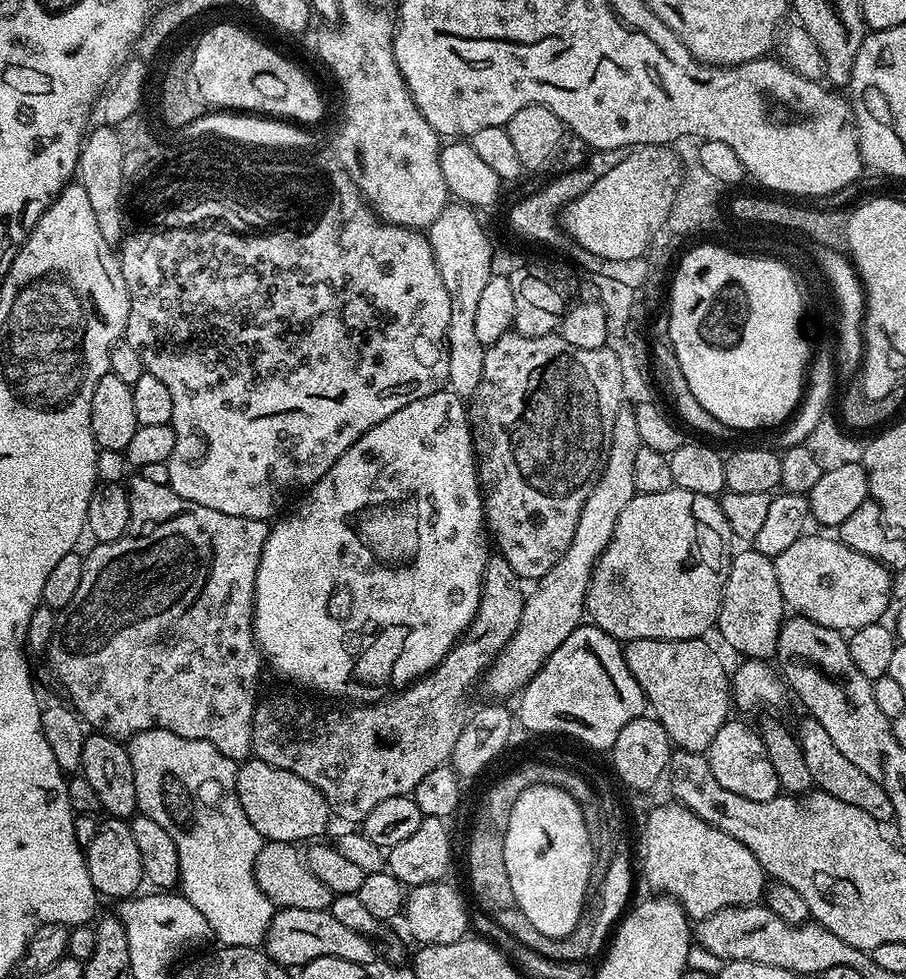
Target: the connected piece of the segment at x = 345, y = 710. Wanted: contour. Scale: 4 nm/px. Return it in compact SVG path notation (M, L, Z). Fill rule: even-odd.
M499 554L489 555L484 567L484 581L480 591L478 610L470 622L470 626L460 637L460 642L442 658L439 666L432 669L427 676L401 688L395 694L371 704L359 706L336 706L325 716L312 720L309 724L300 724L296 728L296 700L286 693L268 696L259 701L252 715L252 746L255 759L270 762L270 766L278 766L278 770L290 770L298 774L298 778L306 778L310 786L314 786L328 800L333 817L338 821L345 820L348 826L363 825L366 814L378 806L378 802L386 802L391 796L411 794L438 766L448 764L452 759L452 751L462 734L464 725L468 723L470 707L468 695L475 684L481 683L489 666L496 660L496 655L503 650L506 642L518 630L522 610L526 599L526 584Z

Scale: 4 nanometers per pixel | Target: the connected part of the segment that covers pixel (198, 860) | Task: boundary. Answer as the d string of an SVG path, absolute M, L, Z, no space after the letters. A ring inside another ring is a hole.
M161 728L138 733L126 747L134 766L137 809L164 827L178 846L179 891L206 918L221 945L263 945L274 905L258 886L254 862L266 841L250 826L238 802L237 761L223 756L208 740L182 738Z

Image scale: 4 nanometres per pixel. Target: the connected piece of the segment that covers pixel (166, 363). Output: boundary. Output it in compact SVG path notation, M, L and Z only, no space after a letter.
M341 179L339 186L340 193L336 204L332 204L332 212L328 212L324 224L320 224L312 236L304 236L304 240L292 240L292 236L240 240L240 236L223 236L221 232L186 231L164 232L164 236L136 236L136 240L128 238L128 244L120 241L118 245L122 278L130 298L130 314L123 339L138 350L144 370L154 374L154 378L170 389L170 398L174 401L171 422L174 454L170 454L167 463L170 470L168 487L182 494L182 498L198 502L198 506L210 506L210 510L222 510L222 514L234 514L238 518L271 521L295 492L303 493L317 484L322 474L326 474L326 470L330 470L336 459L350 450L366 430L378 426L382 418L390 418L394 410L402 410L402 406L410 406L410 402L426 398L447 385L450 294L446 294L442 274L438 274L434 250L427 235L400 224L385 224L368 207L352 180Z

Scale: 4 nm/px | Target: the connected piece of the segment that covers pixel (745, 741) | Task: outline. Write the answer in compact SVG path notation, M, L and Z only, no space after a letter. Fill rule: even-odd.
M729 718L722 730L718 730L714 742L710 742L706 755L714 778L718 778L718 783L726 786L726 790L731 790L733 794L742 794L742 798L750 798L750 802L770 802L770 798L781 795L778 774L774 774L766 746L753 725L751 728L736 718Z

